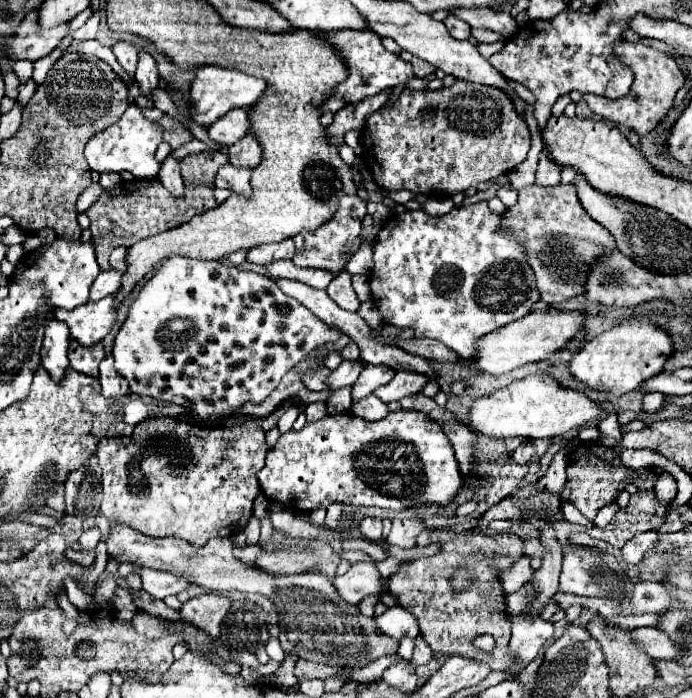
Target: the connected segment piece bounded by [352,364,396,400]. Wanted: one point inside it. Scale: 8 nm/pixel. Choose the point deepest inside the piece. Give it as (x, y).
(371, 377)

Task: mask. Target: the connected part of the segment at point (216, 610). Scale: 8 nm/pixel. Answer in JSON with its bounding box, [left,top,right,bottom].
[178,594,232,636]

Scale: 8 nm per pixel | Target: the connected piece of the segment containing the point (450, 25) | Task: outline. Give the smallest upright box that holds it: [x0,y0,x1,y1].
[444,14,472,40]

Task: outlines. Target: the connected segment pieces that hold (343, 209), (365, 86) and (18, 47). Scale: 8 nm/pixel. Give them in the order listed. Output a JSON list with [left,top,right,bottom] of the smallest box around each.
[[292,194,366,274],[320,30,414,104],[6,10,68,60]]

